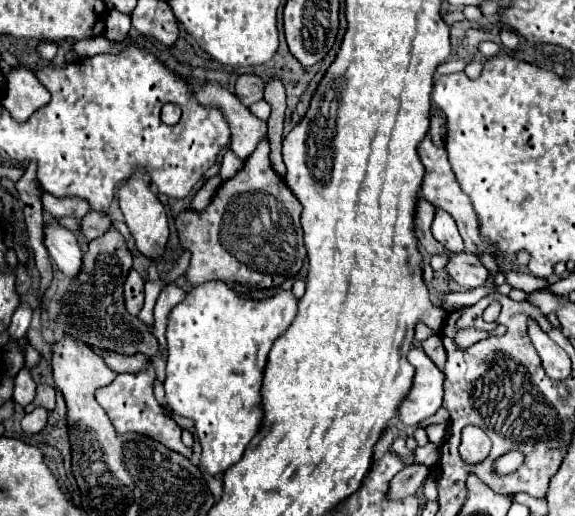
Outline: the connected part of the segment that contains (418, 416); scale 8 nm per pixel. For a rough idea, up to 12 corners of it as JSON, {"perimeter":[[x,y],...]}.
{"perimeter":[[412,348],[414,384],[400,420],[418,426],[442,406],[442,370]]}

